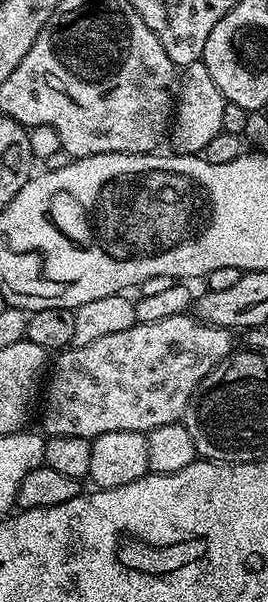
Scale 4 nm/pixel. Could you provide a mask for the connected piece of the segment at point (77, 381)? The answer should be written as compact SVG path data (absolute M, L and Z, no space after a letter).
M179 313L170 315L170 319L158 319L158 323L137 323L126 331L117 331L115 335L105 335L94 343L86 343L86 347L72 345L57 352L46 377L46 392L42 397L44 414L40 417L39 428L48 437L91 439L106 435L106 431L134 431L147 435L154 427L179 421L198 383L202 383L212 368L233 352L232 337L229 330L207 325L195 315Z

